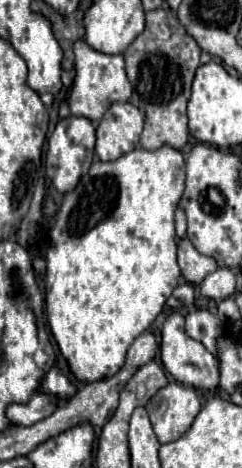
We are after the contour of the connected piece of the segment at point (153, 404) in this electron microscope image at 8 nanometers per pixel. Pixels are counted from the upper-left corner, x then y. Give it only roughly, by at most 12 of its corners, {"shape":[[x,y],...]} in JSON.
{"shape":[[171,381],[145,409],[159,443],[177,441],[201,403]]}

